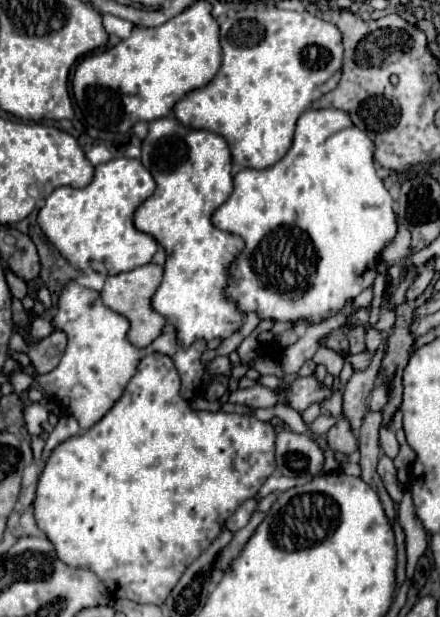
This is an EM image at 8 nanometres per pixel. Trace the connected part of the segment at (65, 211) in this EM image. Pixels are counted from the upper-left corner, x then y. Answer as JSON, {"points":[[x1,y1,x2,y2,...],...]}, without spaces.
{"points":[[119,157,97,165,93,181,83,189,57,187,39,211,37,223,59,253,77,269,119,275,147,265,157,251,157,241,151,235,137,231,133,225,135,209,151,197,153,191,155,181,141,161]]}

